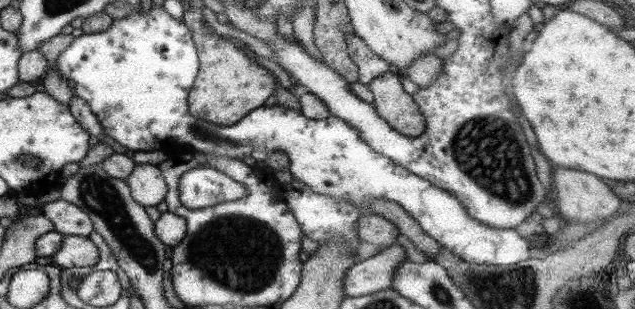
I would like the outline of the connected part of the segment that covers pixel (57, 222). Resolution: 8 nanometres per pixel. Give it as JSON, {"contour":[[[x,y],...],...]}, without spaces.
{"contour":[[[59,199],[44,203],[41,206],[41,216],[48,219],[53,230],[61,235],[80,235],[87,237],[92,231],[90,218],[77,206]]]}

